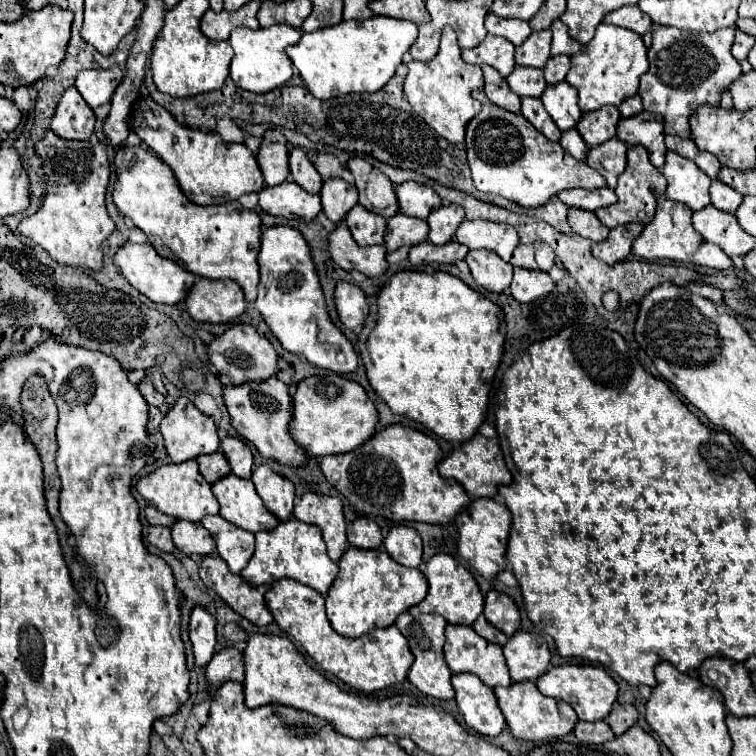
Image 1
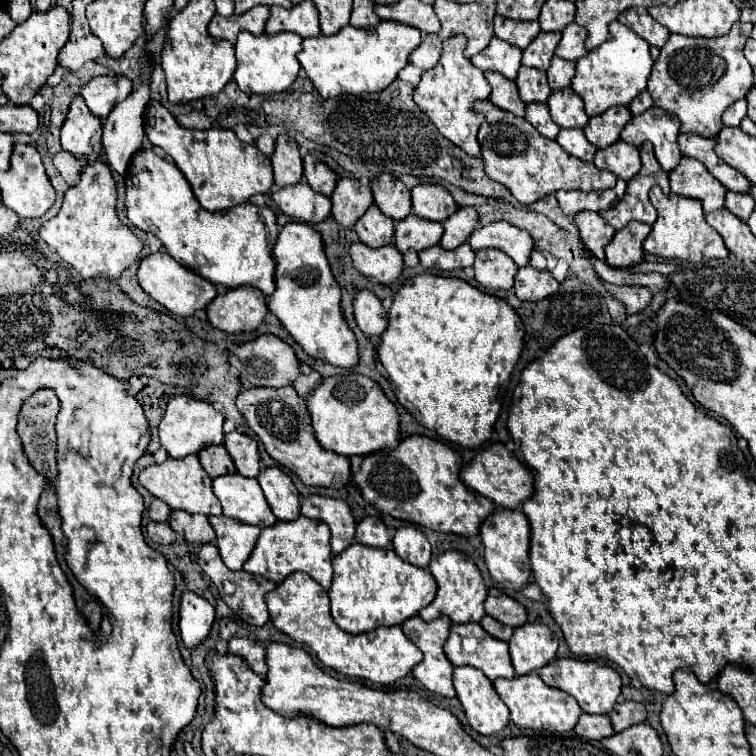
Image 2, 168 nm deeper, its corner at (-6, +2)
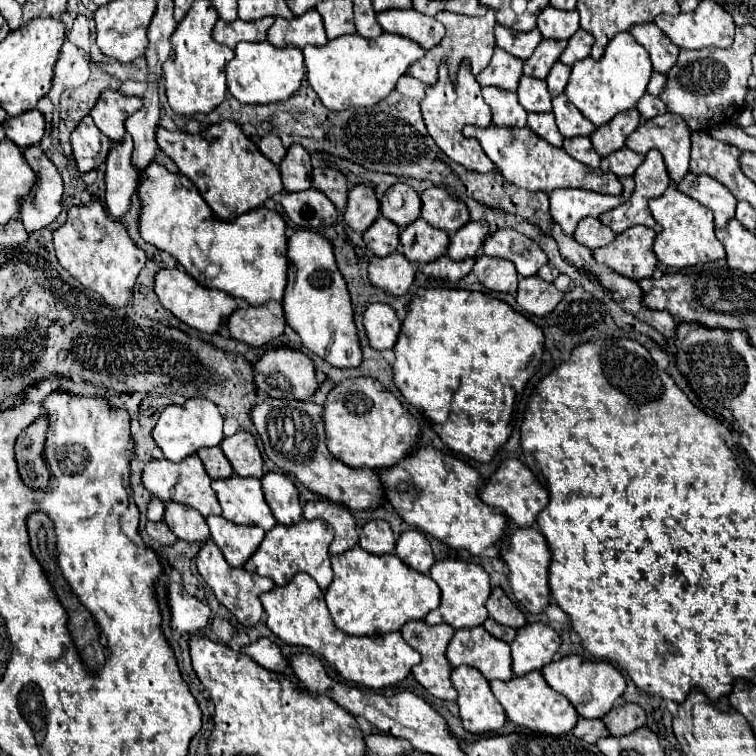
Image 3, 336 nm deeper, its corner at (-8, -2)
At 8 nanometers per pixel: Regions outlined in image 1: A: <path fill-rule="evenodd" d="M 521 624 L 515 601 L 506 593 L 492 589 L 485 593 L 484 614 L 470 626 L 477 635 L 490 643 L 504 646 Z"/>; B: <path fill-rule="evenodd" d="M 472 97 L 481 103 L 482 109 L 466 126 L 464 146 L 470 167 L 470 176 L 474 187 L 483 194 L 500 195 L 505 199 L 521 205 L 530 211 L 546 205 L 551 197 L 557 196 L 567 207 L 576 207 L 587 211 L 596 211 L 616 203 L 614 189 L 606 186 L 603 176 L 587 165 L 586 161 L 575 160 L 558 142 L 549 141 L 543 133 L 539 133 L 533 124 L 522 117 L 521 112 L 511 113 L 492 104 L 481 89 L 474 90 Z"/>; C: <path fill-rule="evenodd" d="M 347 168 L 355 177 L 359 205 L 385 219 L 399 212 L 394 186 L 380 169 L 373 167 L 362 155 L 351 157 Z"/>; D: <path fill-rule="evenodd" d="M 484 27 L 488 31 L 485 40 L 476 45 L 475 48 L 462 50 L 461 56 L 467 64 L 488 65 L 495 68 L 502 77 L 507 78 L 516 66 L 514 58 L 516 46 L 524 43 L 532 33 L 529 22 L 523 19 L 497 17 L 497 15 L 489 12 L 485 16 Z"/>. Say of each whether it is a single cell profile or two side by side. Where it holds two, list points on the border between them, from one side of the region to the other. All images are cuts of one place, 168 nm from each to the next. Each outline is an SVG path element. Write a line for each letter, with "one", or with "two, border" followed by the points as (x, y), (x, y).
A: two, border (484, 614), (486, 619), (507, 638)
B: two, border (605, 186), (591, 189), (584, 187), (566, 188), (556, 195)
C: one
D: two, border (488, 34), (504, 36), (515, 46)

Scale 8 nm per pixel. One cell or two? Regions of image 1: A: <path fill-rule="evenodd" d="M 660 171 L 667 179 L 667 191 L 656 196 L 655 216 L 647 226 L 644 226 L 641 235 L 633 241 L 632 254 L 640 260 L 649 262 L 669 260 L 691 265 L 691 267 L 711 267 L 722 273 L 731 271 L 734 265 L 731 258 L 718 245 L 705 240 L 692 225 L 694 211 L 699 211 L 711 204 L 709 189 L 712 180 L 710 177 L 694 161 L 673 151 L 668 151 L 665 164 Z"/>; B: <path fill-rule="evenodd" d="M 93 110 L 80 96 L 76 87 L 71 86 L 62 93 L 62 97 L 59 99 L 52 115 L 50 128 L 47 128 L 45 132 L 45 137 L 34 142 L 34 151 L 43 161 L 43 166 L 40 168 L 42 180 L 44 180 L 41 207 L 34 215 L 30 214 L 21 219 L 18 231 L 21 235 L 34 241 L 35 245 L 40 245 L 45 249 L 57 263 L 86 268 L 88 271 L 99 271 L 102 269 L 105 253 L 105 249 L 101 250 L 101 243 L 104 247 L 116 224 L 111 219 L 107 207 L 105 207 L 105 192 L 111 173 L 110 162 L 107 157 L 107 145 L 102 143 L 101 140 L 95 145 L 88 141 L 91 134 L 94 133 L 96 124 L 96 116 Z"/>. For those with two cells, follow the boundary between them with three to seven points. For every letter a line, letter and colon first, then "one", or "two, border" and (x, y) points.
A: two, border (664, 193), (668, 198), (682, 202), (693, 211)
B: two, border (50, 128), (59, 136), (67, 139), (87, 140)

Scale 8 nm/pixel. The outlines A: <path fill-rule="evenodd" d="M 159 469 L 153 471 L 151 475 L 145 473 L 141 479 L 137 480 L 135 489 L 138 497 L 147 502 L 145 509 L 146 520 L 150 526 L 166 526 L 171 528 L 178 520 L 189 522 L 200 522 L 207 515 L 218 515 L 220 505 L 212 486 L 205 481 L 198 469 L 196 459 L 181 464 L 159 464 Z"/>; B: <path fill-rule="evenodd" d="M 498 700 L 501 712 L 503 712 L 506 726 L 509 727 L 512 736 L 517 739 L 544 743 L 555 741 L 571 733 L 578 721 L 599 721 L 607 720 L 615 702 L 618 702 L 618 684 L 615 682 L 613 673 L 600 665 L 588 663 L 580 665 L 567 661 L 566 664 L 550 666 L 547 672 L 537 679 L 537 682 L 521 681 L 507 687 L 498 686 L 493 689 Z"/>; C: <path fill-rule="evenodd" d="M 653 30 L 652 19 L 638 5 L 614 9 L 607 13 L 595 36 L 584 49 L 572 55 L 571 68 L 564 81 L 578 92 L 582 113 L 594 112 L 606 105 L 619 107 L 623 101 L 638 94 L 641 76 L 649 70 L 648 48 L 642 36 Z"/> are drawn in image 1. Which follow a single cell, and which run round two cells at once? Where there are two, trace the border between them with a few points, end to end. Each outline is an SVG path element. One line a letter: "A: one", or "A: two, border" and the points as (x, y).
A: two, border (147, 504), (150, 503), (162, 512), (178, 519)
B: two, border (536, 682), (536, 687), (547, 696), (562, 698), (580, 719)
C: two, border (601, 22), (623, 26), (637, 32), (641, 36)

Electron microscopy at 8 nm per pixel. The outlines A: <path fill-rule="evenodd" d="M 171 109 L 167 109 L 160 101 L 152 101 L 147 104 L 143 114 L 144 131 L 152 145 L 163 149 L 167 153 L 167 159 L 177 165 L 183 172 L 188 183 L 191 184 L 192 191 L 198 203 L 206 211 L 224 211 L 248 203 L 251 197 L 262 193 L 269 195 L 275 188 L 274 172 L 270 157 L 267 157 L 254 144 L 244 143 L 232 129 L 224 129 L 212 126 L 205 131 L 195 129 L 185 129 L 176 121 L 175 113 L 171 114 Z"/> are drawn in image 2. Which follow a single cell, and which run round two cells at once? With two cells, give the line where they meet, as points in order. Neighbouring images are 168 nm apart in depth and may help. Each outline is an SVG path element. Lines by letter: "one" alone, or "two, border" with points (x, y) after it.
A: one

